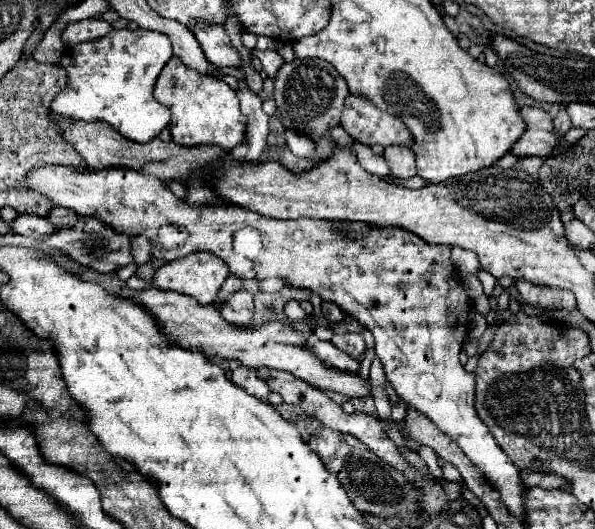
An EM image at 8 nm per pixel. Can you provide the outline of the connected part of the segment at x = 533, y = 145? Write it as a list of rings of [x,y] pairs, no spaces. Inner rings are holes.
[[[522,107],[520,115],[524,117],[526,129],[520,141],[516,141],[516,145],[510,149],[510,153],[514,153],[516,157],[550,155],[552,149],[560,143],[560,137],[556,137],[552,131],[552,117],[538,107]]]

